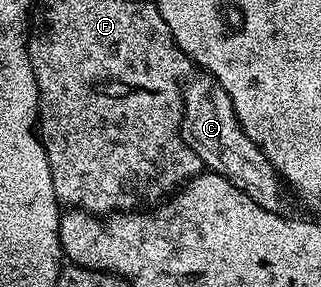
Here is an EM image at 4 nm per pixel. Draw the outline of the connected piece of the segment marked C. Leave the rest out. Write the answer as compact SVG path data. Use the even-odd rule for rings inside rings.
M209 74L196 76L185 85L182 93L184 142L194 151L196 158L200 158L203 166L228 178L228 182L232 182L236 190L248 194L248 198L252 198L256 206L264 206L264 210L269 212L282 212L283 181L270 159L263 154L262 149L255 146L240 126L236 110L232 106L232 98L228 98L224 86L217 84L213 76Z

